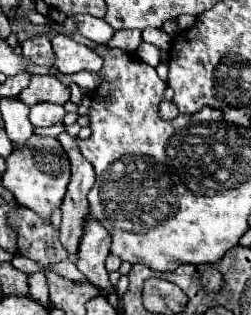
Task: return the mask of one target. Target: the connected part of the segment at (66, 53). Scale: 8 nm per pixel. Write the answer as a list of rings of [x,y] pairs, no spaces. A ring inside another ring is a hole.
[[[56,34],[52,38],[52,48],[56,54],[54,68],[62,74],[74,74],[74,72],[98,72],[102,68],[102,58],[90,50],[88,46],[82,46],[68,36]]]

